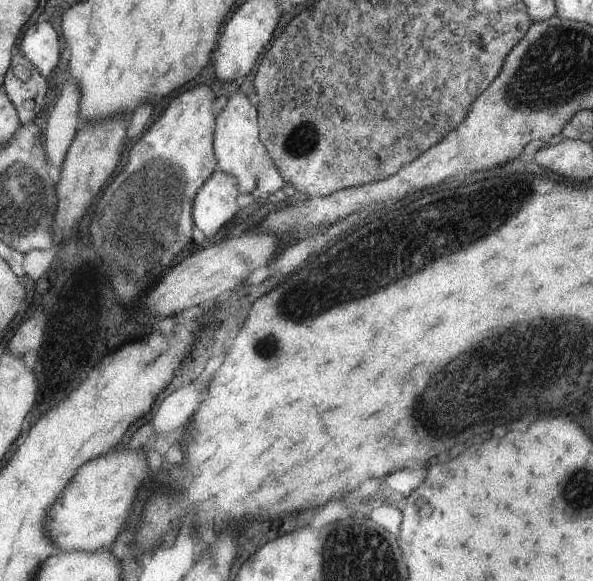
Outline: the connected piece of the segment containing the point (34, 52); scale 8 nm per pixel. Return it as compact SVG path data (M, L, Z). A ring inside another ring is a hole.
M39 20L27 28L21 40L21 48L33 66L45 77L53 72L61 57L61 37L51 22Z

